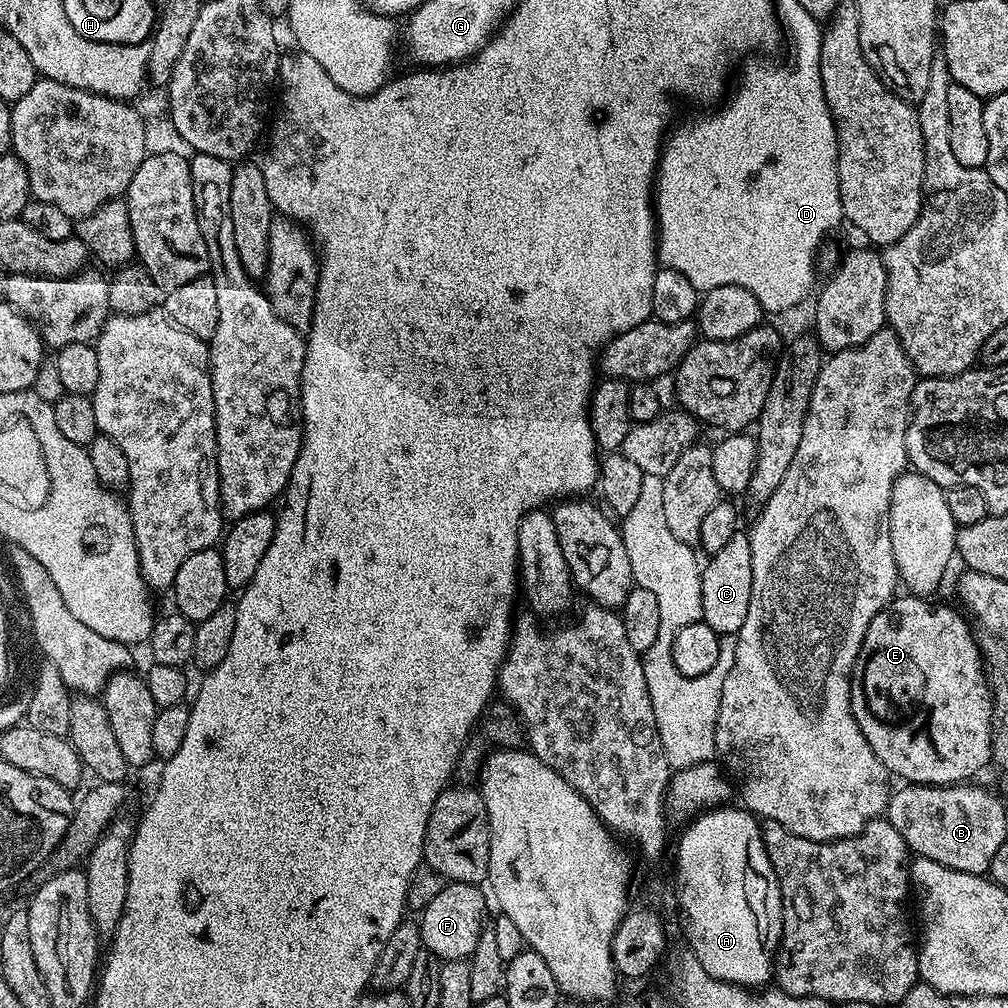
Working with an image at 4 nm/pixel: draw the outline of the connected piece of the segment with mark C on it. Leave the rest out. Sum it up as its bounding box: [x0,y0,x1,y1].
[700,530,752,634]

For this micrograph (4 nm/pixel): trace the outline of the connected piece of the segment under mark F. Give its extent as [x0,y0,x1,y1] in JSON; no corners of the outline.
[419,883,484,962]

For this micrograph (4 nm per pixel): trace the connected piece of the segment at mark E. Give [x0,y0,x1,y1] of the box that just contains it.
[852,594,993,786]

